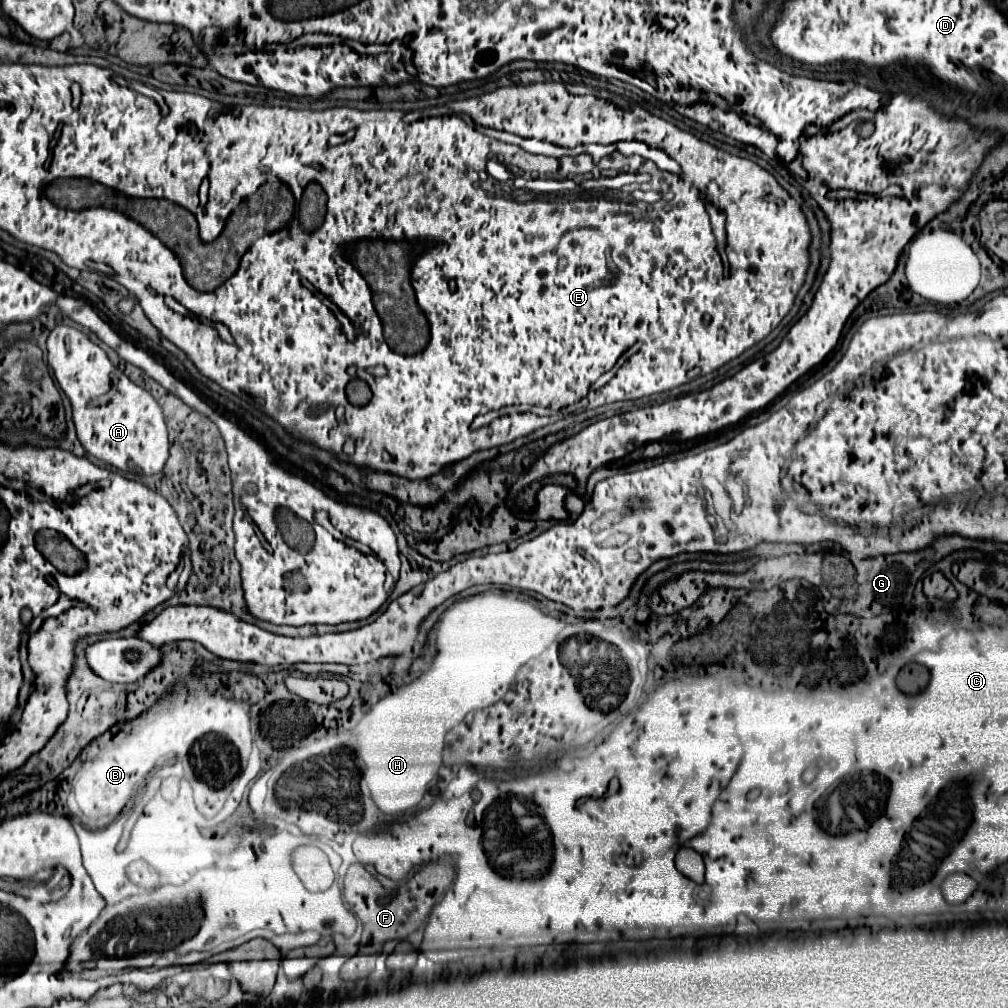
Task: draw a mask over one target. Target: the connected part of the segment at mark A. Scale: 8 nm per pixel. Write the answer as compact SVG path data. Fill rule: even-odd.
M57 326L47 338L47 352L54 379L73 406L73 422L83 448L123 472L137 468L145 474L161 472L169 458L169 440L155 398L115 368L107 354L77 328Z

